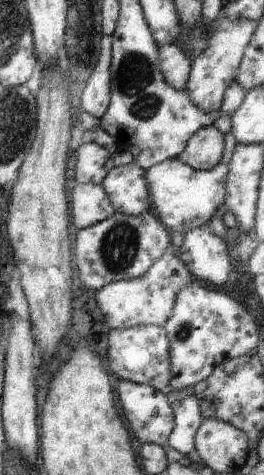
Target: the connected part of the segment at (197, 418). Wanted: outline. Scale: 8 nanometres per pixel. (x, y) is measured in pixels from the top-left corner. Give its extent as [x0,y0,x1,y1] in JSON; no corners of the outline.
[168,395,205,455]

